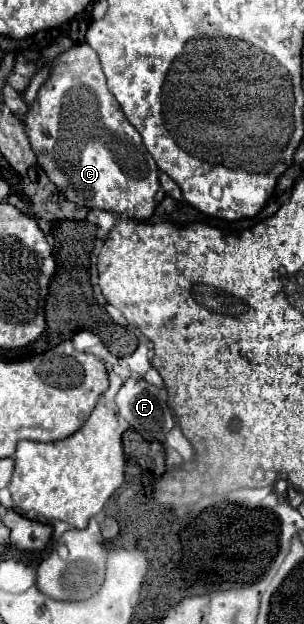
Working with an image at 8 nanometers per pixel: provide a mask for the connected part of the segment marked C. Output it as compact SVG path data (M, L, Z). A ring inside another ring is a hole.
M75 46L53 62L47 82L39 88L35 102L29 106L25 130L37 162L47 172L49 180L65 192L67 200L75 202L77 206L99 208L133 220L143 220L153 214L155 192L159 188L159 168L143 146L141 134L129 124L119 102L109 92L99 56L91 46Z

